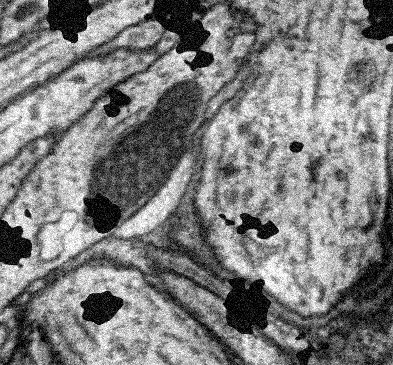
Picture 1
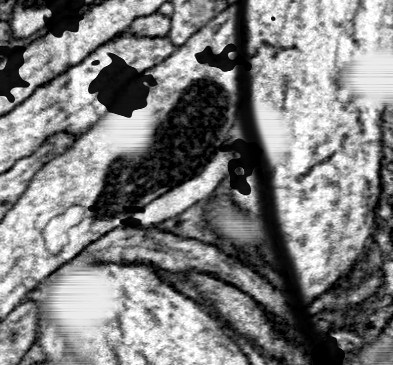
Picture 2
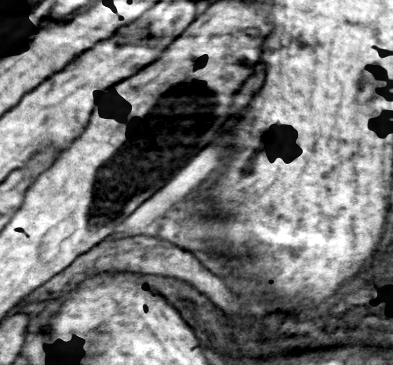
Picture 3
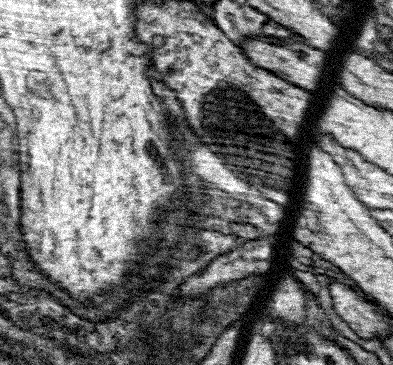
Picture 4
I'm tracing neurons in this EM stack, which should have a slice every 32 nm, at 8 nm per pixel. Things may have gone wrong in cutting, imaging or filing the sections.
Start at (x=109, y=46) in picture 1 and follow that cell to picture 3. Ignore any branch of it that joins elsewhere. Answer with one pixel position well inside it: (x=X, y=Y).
(x=129, y=34)

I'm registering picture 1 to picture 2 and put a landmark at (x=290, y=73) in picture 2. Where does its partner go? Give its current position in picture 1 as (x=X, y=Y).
(x=305, y=64)

